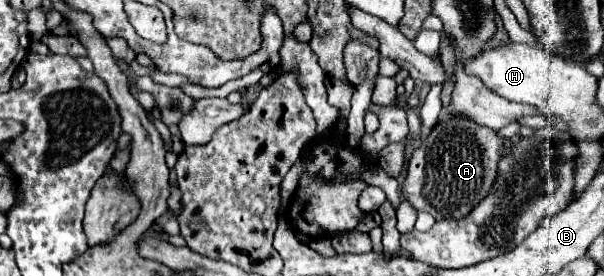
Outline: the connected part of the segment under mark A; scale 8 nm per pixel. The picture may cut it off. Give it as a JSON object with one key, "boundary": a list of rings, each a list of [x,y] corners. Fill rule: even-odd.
{"boundary":[[[443,117],[421,147],[413,151],[401,193],[417,211],[427,211],[435,219],[463,217],[491,189],[503,145],[505,141],[493,129],[483,129],[465,117]]]}

